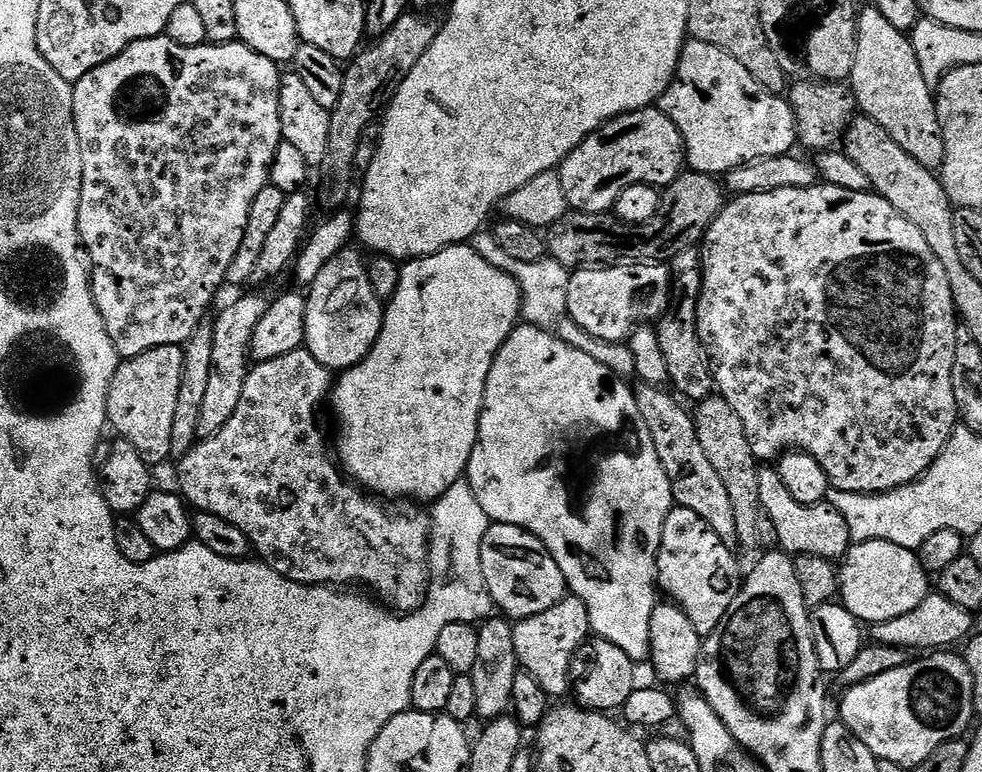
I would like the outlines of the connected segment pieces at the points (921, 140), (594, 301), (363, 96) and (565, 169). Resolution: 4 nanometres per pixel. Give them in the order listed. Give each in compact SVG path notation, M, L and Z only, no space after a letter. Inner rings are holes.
M861 7L856 17L856 49L850 77L857 109L882 126L922 166L939 170L944 166L942 126L938 122L934 88L922 78L918 54L914 54L911 39L900 32L878 10Z
M664 262L577 268L569 278L567 315L598 340L620 344L641 326L659 321L668 308L670 268Z
M406 14L394 22L390 30L375 42L369 43L344 68L342 82L342 98L330 109L330 142L323 167L328 168L328 176L336 184L344 184L354 176L356 167L356 151L358 142L368 124L375 124L383 117L388 104L398 94L398 86L406 82L406 74L418 66L418 58L430 50L430 42L434 42L438 31L437 21L432 21L428 14ZM369 47L369 48L368 48ZM368 48L368 49L367 49Z
M659 107L627 112L603 124L560 163L558 169L569 209L577 212L612 212L626 186L652 184L661 190L685 171L684 139Z

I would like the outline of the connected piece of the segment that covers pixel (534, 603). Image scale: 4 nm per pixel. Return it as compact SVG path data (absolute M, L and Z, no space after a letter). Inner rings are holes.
M489 523L486 538L482 538L482 578L493 605L513 621L542 614L566 595L562 570L544 543L531 532L509 524Z

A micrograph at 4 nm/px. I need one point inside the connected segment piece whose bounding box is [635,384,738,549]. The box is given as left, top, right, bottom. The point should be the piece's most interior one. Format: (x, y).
(695, 485)

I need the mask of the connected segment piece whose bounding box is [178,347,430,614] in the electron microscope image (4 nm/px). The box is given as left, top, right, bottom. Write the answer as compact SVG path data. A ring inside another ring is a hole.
M307 347L290 350L290 354L282 354L282 358L270 358L266 362L256 364L249 371L246 378L246 386L242 386L242 402L238 402L238 410L230 417L230 422L218 430L216 436L208 440L200 440L193 444L185 456L179 457L180 464L180 488L179 495L196 512L209 512L226 522L230 526L238 526L242 534L246 534L249 545L254 549L255 555L259 557L268 567L282 574L288 580L299 584L323 584L325 586L348 586L344 584L365 584L371 595L385 608L396 614L407 614L416 612L424 605L424 595L428 592L428 537L430 535L430 520L427 515L420 512L387 512L377 497L367 493L359 484L353 482L338 467L335 459L328 460L328 448L324 445L324 436L316 425L316 407L329 399L334 387L333 373L314 354L308 352Z

